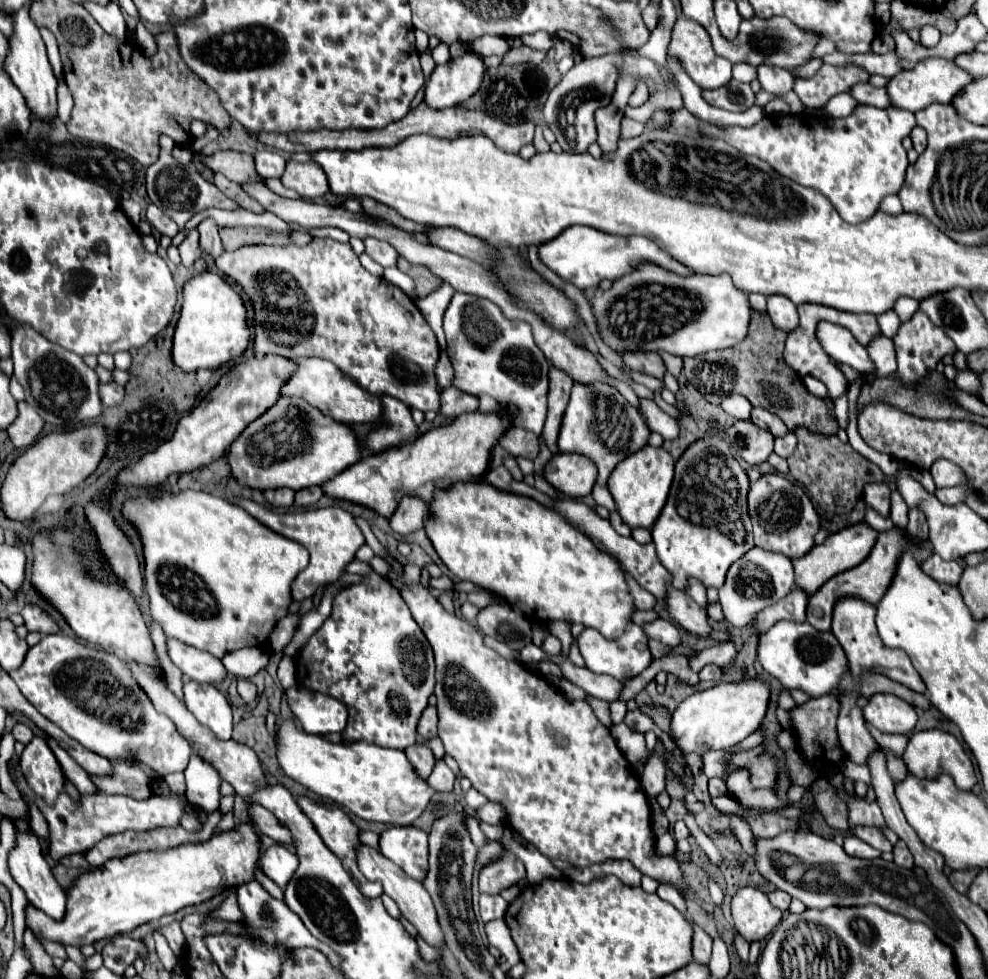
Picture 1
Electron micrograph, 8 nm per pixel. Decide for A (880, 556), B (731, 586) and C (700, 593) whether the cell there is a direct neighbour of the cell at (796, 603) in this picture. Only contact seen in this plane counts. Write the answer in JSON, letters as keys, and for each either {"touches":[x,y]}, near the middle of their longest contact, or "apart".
{"A":{"touches":[806,607]},"B":{"touches":[770,605]},"C":"apart"}

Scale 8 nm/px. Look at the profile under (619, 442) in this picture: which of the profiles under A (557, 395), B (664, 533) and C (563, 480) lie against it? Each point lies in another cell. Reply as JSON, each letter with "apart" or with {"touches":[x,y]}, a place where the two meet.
{"A":{"touches":[563,416]},"B":"apart","C":{"touches":[584,456]}}

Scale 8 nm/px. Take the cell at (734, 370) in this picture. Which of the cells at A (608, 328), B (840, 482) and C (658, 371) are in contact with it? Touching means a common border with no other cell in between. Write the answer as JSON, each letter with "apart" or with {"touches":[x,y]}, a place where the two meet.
{"A":{"touches":[729,346]},"B":{"touches":[813,430]},"C":"apart"}

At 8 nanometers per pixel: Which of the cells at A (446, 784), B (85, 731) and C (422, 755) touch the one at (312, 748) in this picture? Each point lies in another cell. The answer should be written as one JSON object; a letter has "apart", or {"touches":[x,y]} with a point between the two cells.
{"A":{"touches":[431,785]},"B":"apart","C":{"touches":[413,766]}}

